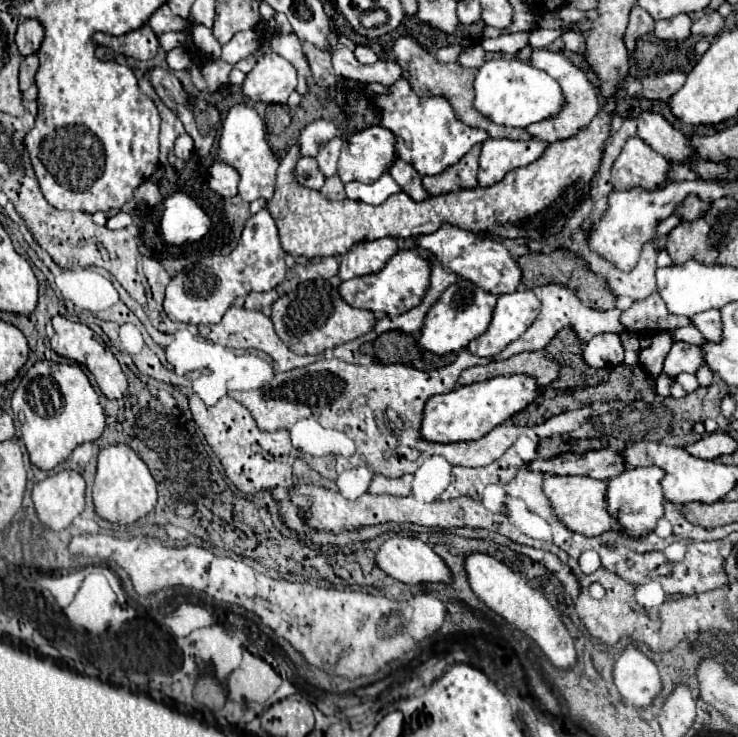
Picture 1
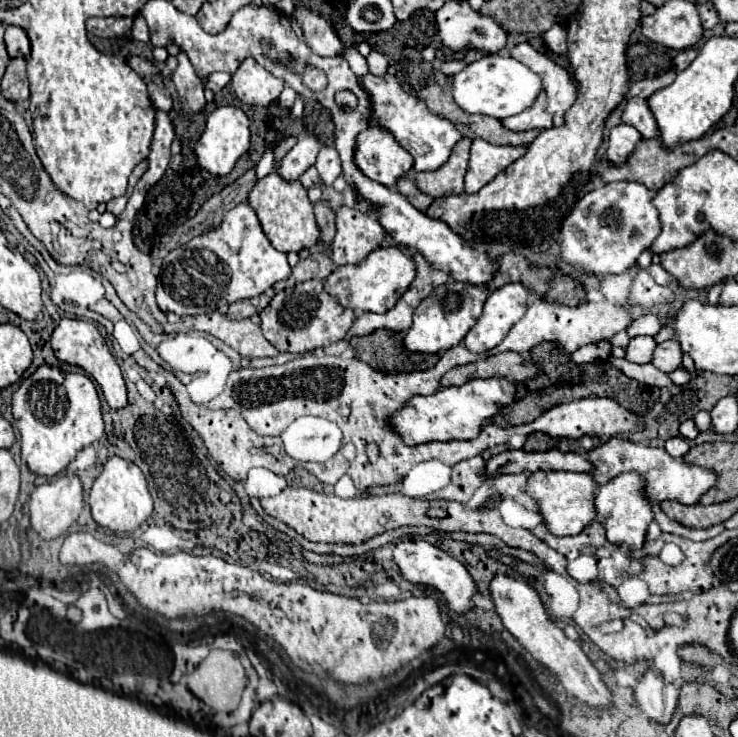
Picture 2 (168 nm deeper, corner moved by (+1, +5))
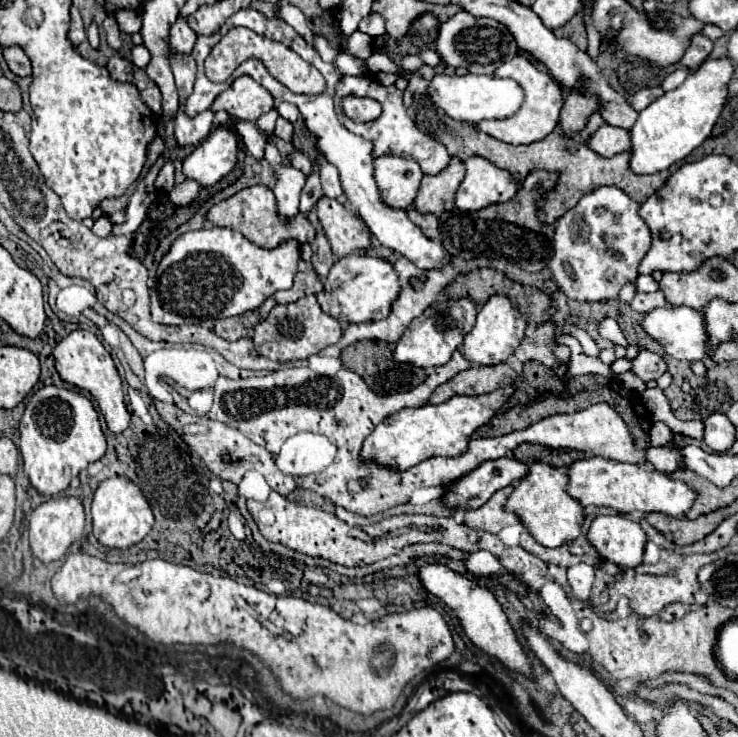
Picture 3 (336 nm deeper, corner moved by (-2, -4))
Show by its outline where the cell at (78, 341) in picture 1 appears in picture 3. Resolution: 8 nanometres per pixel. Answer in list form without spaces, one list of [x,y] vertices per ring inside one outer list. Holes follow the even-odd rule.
[[[74,330],[70,332],[56,348],[54,348],[54,360],[56,360],[56,370],[62,376],[64,382],[70,382],[78,388],[88,390],[96,400],[98,406],[106,418],[108,430],[112,432],[124,432],[130,424],[130,412],[124,404],[124,392],[122,392],[122,380],[118,376],[118,370],[112,362],[112,356],[108,350],[102,346],[98,336],[90,330]]]

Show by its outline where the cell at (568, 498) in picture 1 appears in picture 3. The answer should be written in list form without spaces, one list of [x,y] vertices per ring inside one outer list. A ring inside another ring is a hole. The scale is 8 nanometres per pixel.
[[[534,462],[530,464],[528,478],[522,478],[520,484],[514,488],[510,494],[506,508],[522,520],[522,524],[530,530],[530,534],[540,542],[542,546],[548,548],[558,548],[562,544],[568,544],[578,538],[582,522],[584,522],[584,506],[576,502],[566,490],[568,486],[568,476],[562,474],[558,468],[544,464],[544,462]]]

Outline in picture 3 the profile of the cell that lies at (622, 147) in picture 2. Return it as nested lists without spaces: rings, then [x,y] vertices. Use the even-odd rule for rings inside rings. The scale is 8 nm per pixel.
[[[602,126],[594,138],[590,140],[588,144],[594,152],[598,152],[600,156],[614,156],[614,154],[620,154],[620,152],[626,152],[632,148],[632,142],[630,142],[630,132],[624,130],[624,128],[616,128],[616,126]]]

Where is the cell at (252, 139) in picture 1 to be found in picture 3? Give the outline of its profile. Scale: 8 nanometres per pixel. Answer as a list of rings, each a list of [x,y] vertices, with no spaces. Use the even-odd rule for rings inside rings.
[[[218,126],[184,160],[184,174],[202,186],[214,186],[232,172],[238,160],[238,136],[232,126]]]

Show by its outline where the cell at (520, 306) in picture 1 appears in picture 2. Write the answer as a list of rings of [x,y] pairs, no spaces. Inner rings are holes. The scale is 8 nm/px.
[[[521,283],[495,289],[483,305],[483,313],[469,329],[463,343],[471,353],[487,353],[497,347],[505,333],[525,315],[529,291]]]

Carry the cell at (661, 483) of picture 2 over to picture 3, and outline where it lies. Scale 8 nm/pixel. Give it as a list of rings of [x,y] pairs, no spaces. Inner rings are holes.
[[[594,456],[594,458],[584,458],[578,460],[570,466],[570,484],[568,484],[568,494],[576,498],[582,506],[608,506],[618,512],[662,512],[668,516],[682,518],[690,512],[694,500],[696,500],[696,490],[692,490],[688,484],[680,480],[672,480],[668,474],[658,472],[658,470],[648,470],[642,464],[628,464],[628,462],[616,462],[610,458]]]

